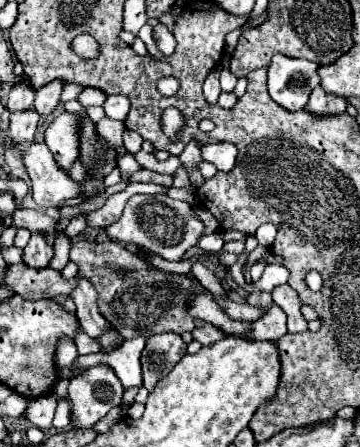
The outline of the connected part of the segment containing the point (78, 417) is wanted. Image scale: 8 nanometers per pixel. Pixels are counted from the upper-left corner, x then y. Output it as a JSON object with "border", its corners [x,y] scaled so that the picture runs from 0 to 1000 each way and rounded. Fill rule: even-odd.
{"border":[[[272,814],[194,850],[189,895],[200,904],[200,953],[256,957],[317,908],[333,908],[344,868],[294,814]]]}

